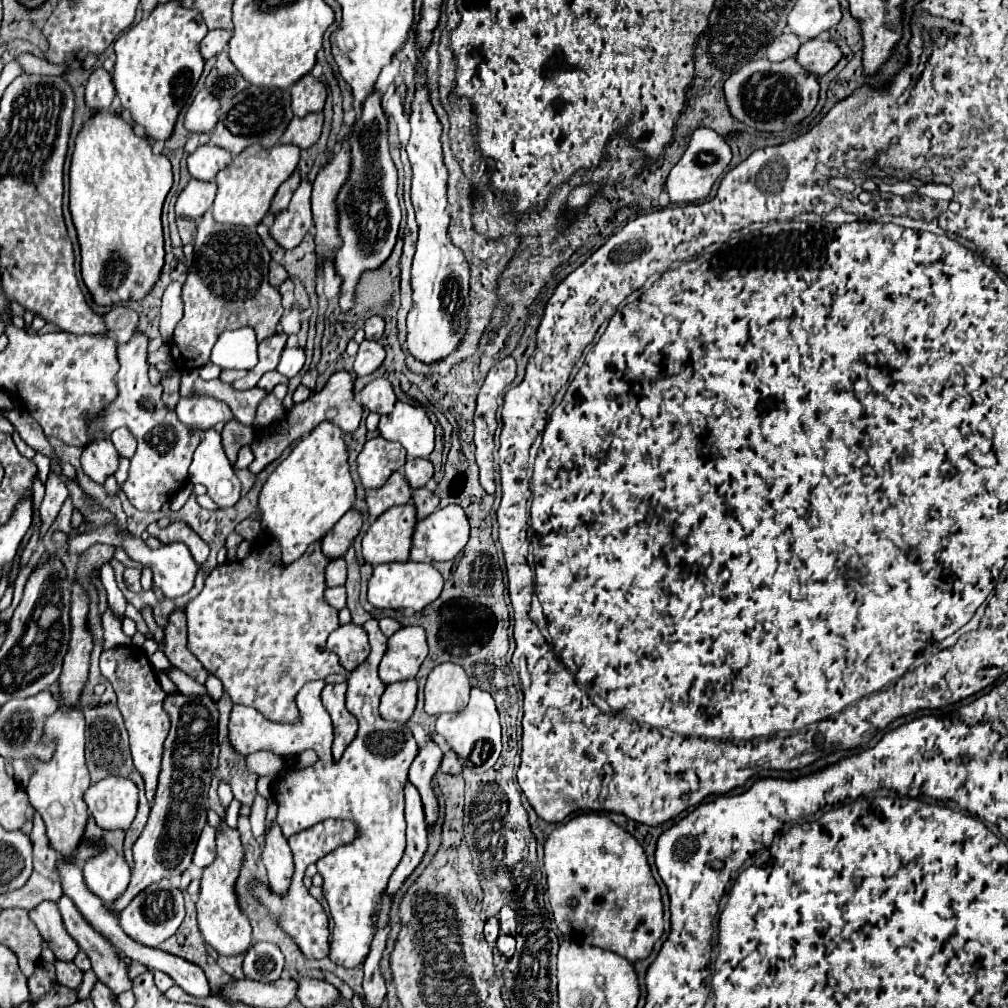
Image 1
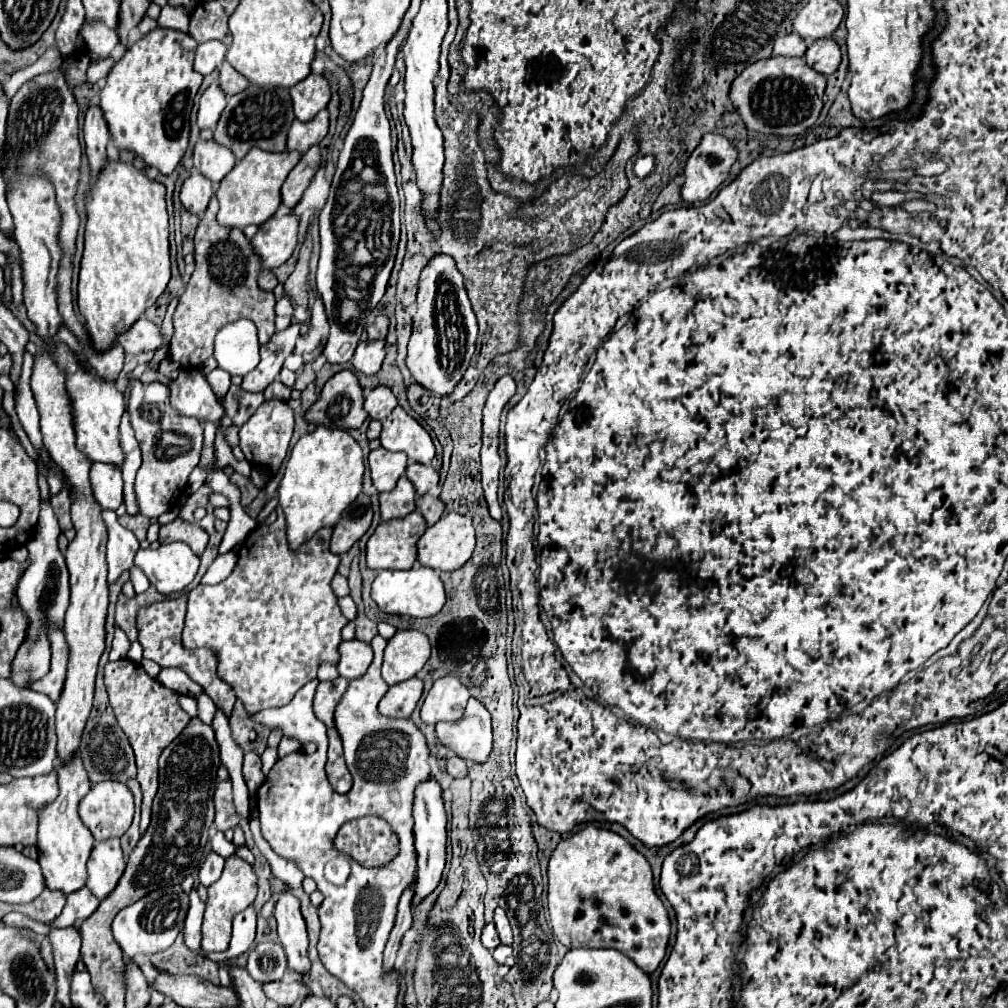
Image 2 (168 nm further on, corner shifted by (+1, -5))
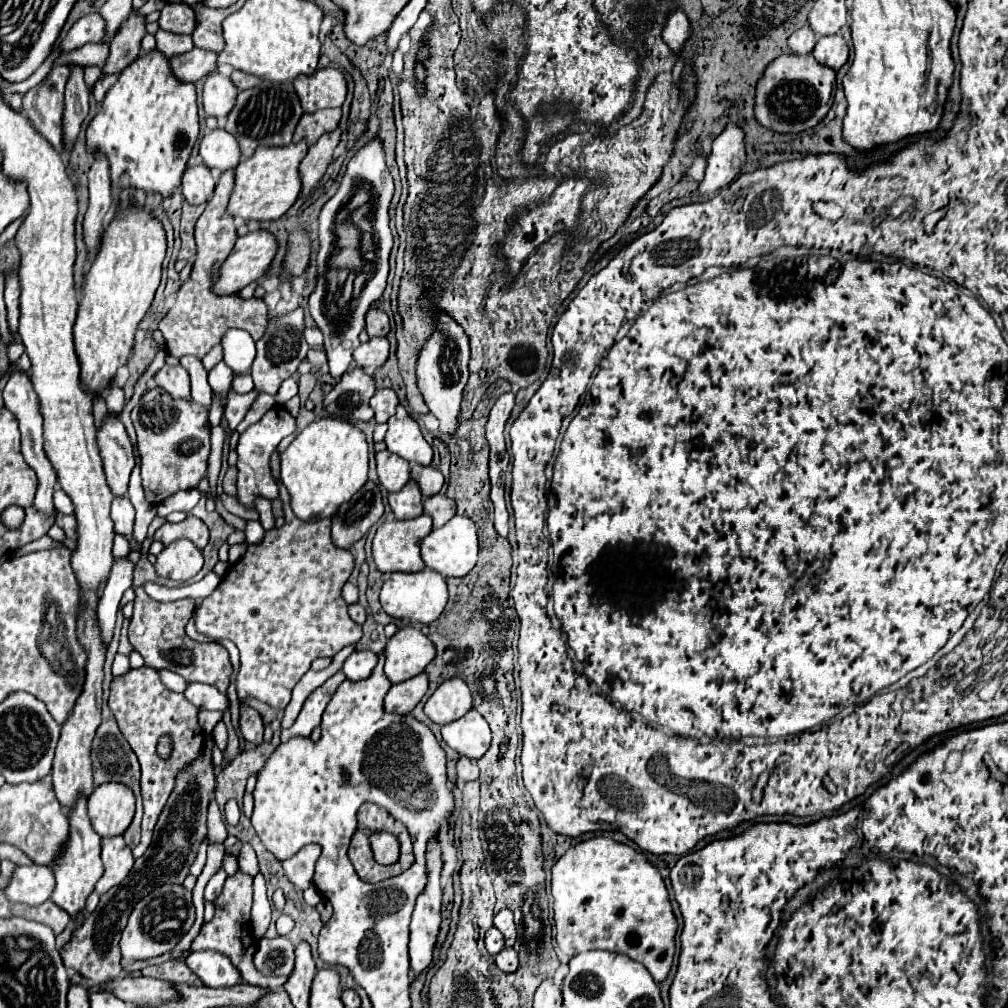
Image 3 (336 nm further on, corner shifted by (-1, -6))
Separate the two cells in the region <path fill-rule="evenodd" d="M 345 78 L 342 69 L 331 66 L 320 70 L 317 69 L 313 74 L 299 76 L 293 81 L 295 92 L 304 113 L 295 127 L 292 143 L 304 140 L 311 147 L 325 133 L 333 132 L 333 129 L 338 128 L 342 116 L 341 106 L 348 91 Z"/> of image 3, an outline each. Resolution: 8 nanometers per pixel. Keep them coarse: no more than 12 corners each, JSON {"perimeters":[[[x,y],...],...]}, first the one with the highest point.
{"perimeters":[[[331,66],[295,79],[303,112],[341,107],[348,91]],[[341,107],[303,113],[292,143],[313,146],[338,128]]]}

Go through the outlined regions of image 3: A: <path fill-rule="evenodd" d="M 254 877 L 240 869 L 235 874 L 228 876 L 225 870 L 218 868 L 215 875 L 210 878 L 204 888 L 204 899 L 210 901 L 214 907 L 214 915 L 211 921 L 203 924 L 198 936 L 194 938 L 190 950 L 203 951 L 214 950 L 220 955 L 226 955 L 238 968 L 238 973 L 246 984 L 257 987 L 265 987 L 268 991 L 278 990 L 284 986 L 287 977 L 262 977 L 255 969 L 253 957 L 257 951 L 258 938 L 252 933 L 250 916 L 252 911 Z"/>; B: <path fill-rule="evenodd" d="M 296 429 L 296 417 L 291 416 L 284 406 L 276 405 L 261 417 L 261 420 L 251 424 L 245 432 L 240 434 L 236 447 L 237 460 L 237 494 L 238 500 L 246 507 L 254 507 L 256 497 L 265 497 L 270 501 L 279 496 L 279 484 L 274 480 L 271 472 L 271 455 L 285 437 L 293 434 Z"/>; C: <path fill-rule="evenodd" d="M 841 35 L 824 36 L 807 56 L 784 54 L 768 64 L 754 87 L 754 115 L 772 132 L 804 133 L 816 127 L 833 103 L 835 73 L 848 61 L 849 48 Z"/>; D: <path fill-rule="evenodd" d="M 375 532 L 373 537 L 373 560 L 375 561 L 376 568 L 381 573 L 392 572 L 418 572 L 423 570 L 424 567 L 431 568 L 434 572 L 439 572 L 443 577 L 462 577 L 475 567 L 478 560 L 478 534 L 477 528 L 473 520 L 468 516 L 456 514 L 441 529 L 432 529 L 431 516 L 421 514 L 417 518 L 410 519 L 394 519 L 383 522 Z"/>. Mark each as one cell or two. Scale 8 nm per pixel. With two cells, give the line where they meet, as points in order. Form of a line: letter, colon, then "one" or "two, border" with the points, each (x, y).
A: two, border (228, 876), (223, 882), (220, 893), (212, 903)
B: one
C: two, border (811, 53), (820, 63), (828, 65), (836, 71)
D: two, border (431, 528), (419, 544), (419, 552), (425, 566)

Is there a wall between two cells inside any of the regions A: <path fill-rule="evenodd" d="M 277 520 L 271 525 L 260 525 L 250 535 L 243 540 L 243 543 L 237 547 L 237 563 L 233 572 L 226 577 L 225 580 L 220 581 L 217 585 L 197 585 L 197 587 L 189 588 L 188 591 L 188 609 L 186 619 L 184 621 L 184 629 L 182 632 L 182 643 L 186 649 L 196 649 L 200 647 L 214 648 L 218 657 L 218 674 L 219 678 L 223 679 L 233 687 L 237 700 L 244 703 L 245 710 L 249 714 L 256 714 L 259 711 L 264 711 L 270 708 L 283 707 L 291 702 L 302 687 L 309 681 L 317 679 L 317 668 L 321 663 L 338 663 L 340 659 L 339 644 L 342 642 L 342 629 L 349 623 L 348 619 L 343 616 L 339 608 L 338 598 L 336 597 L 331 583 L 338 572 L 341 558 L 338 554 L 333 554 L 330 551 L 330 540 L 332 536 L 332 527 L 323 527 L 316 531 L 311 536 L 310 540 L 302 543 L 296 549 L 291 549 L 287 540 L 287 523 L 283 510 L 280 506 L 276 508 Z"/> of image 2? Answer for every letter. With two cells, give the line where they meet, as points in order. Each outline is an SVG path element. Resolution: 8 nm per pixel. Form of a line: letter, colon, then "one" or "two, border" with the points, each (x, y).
A: one

